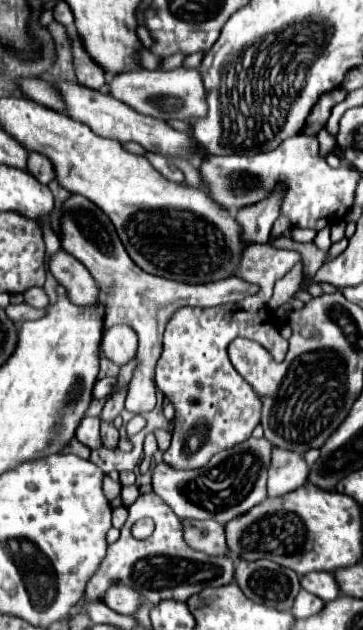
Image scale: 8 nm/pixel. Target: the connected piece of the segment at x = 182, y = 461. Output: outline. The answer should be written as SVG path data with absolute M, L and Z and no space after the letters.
M269 243L249 245L245 247L233 277L251 285L259 285L255 295L249 295L233 305L219 305L209 309L181 307L167 321L163 353L155 371L155 383L159 391L175 407L173 441L163 455L165 463L177 469L203 467L217 451L233 447L251 437L251 431L261 417L261 399L231 365L227 357L227 345L235 337L247 337L263 345L273 355L273 359L285 359L287 341L281 337L279 327L273 321L269 301L273 297L275 281L285 277L299 261L301 253L297 251L273 249Z

